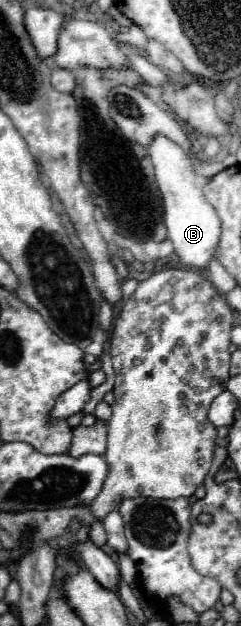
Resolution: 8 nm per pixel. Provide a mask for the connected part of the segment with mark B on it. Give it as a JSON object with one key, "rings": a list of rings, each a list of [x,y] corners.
{"rings":[[[155,135],[149,145],[149,155],[155,167],[155,181],[163,197],[163,219],[167,227],[167,239],[173,243],[175,253],[179,255],[183,265],[207,267],[219,243],[221,223],[213,207],[203,197],[203,181],[199,181],[199,175],[195,173],[187,151],[165,135]]]}

